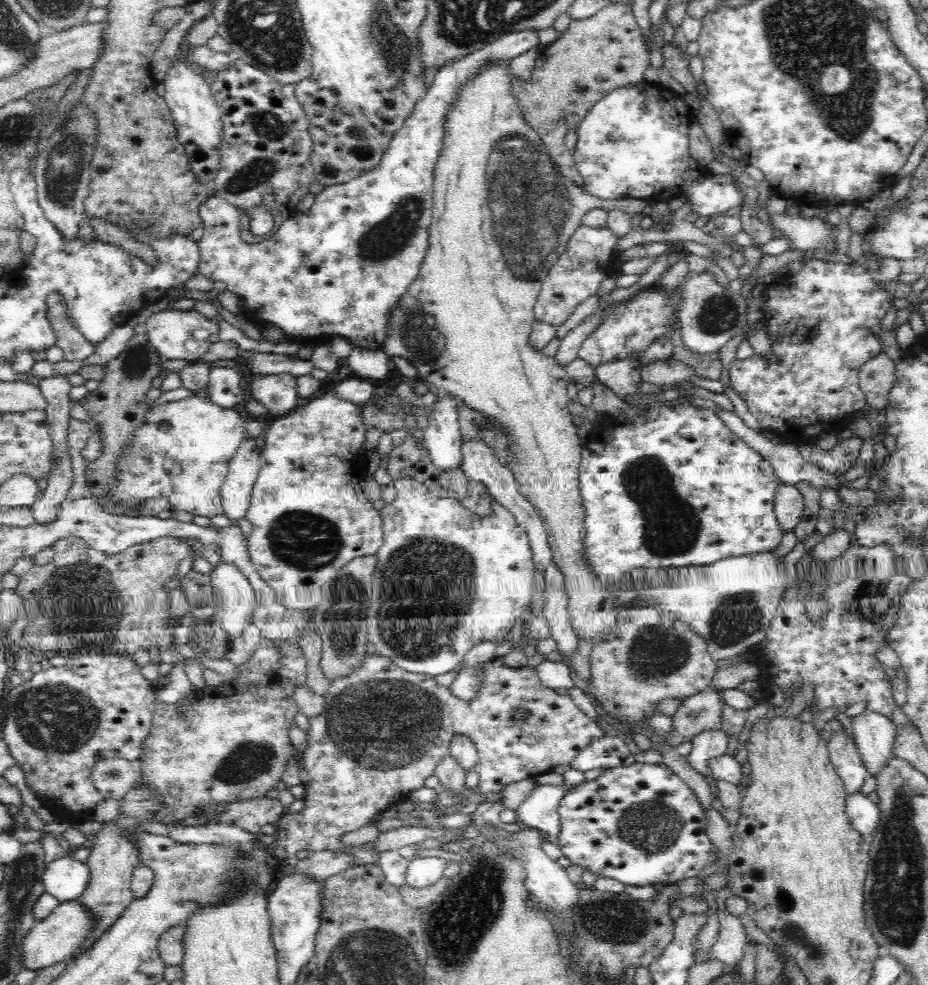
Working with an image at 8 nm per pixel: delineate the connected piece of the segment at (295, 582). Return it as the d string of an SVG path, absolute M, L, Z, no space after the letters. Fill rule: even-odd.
M334 389L324 392L321 397L311 399L305 406L298 407L281 418L273 420L266 429L265 445L259 454L259 474L255 480L254 488L251 492L249 508L245 517L252 523L252 532L247 536L248 550L251 562L254 563L258 574L262 579L274 589L278 602L284 608L294 611L312 611L322 604L322 586L336 577L336 572L343 566L346 566L354 558L361 556L375 555L383 544L383 522L379 511L372 507L371 501L368 501L362 495L362 489L358 483L365 475L365 454L364 447L366 432L369 428L363 418L363 409L365 403L352 403L342 397L338 397L338 392Z

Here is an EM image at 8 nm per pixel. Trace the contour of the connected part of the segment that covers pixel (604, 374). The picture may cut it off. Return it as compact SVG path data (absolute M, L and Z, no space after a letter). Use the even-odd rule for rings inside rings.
M637 360L599 362L593 368L598 382L605 384L620 397L636 392L634 384L640 381L641 363Z

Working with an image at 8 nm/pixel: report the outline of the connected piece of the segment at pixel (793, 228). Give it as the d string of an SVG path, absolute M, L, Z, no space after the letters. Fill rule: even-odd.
M778 216L772 220L782 232L786 232L792 238L792 248L798 251L807 251L820 244L822 238L830 238L828 226L824 226L820 220L802 220L800 216Z

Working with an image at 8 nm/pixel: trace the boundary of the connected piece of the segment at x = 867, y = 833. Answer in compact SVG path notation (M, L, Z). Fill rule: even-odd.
M860 792L846 796L846 812L849 816L851 827L861 835L871 839L871 834L879 822L879 808L868 797Z

